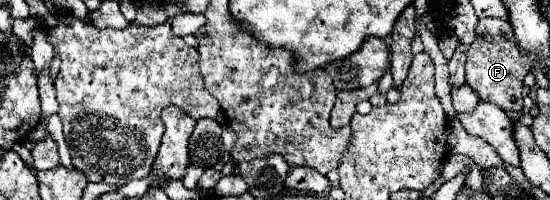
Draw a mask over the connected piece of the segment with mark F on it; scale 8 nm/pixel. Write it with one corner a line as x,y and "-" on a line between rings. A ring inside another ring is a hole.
497,17
479,19
475,27
475,41
469,45
467,63
465,63
465,81
467,85
483,99
489,101
503,111
521,111
523,107
523,77
531,69
531,61
523,57
517,49
513,29
507,21

